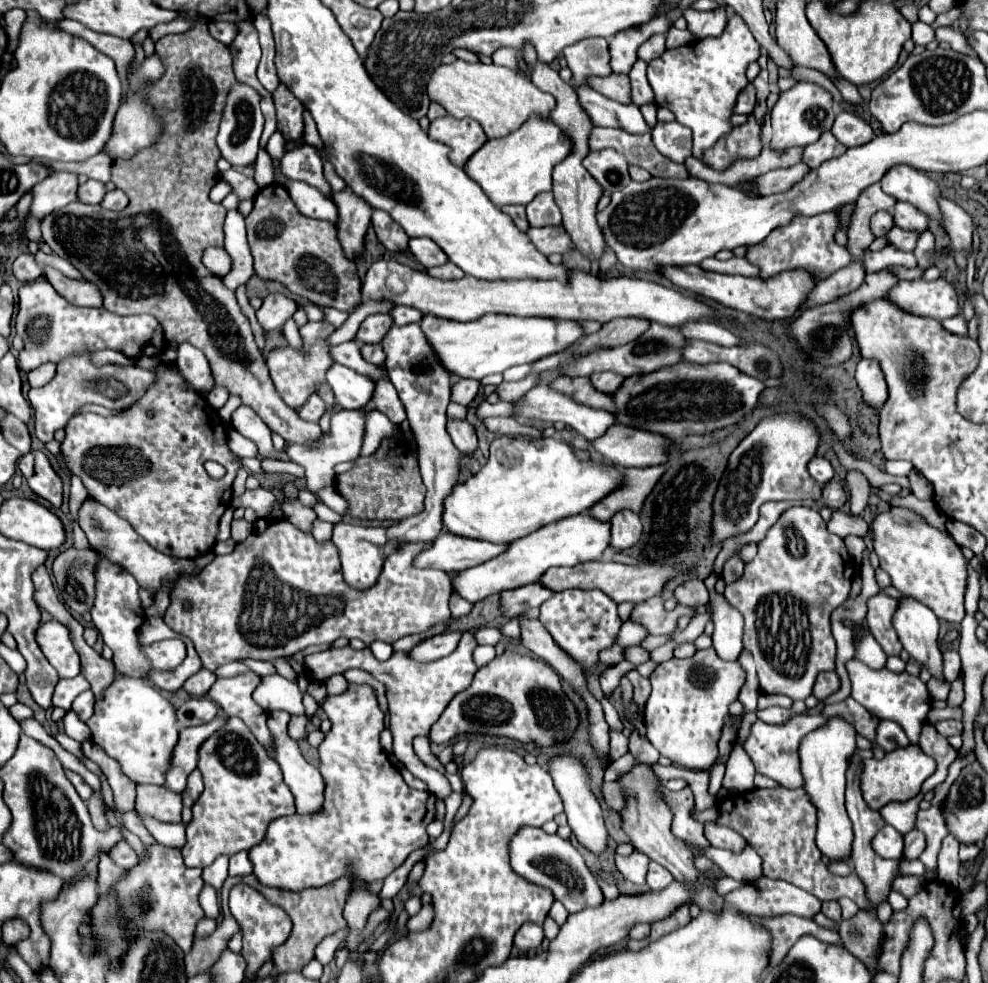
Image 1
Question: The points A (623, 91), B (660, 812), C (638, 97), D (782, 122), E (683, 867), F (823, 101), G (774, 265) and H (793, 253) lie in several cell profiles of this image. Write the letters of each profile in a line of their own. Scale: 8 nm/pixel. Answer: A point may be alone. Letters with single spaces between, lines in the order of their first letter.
A
B E
C
D F
G H

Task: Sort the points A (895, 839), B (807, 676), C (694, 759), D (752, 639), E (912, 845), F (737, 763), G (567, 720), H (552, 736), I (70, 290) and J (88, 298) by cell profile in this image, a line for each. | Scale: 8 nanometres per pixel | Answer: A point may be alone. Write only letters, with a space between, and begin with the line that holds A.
A
B D
C
E
F
G H
I J

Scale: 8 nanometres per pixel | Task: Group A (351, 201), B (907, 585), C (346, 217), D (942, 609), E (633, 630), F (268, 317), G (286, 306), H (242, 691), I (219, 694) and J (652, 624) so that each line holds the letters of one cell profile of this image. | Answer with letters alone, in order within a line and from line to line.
A C
B D
E
F G
H I
J

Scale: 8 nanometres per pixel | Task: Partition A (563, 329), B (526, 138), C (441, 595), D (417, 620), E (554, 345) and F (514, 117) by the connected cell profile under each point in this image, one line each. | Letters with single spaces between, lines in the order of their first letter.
A E
B
C D
F

